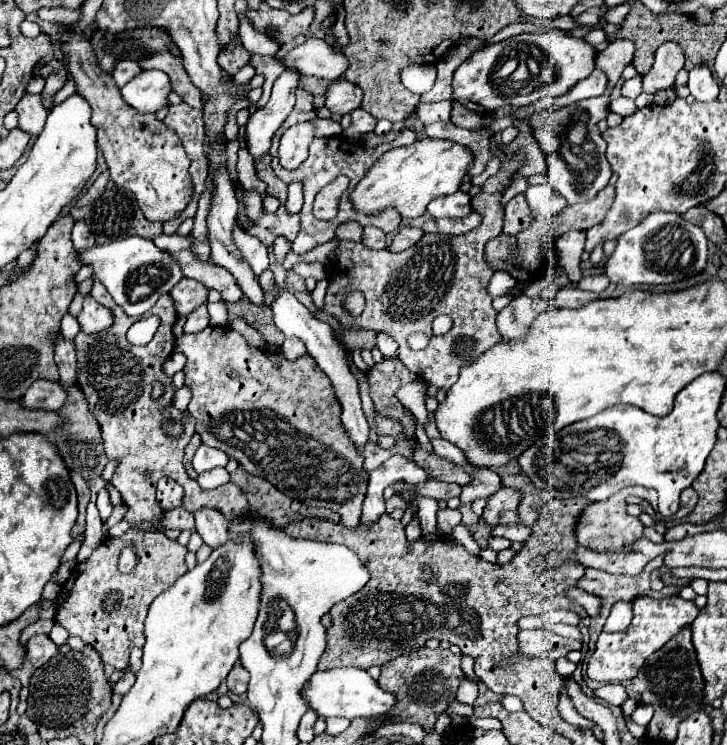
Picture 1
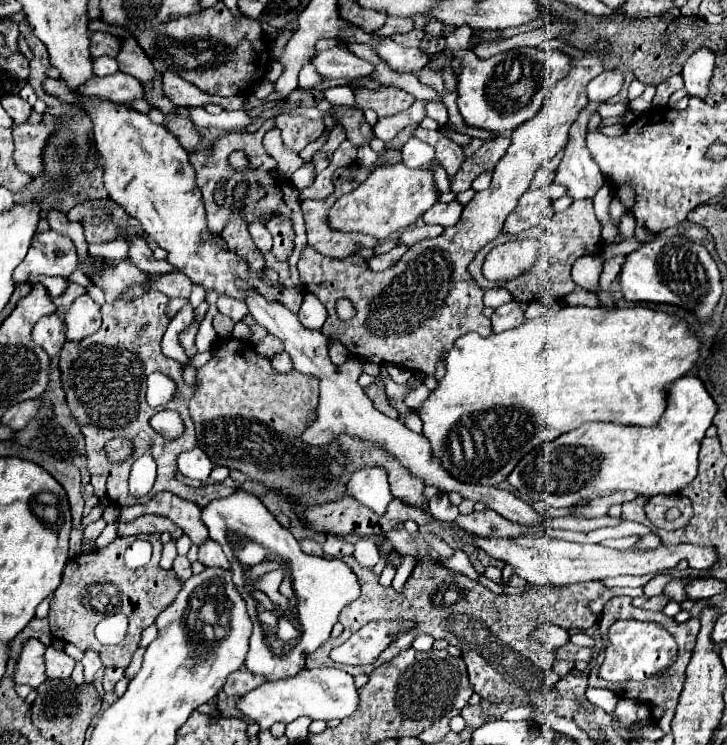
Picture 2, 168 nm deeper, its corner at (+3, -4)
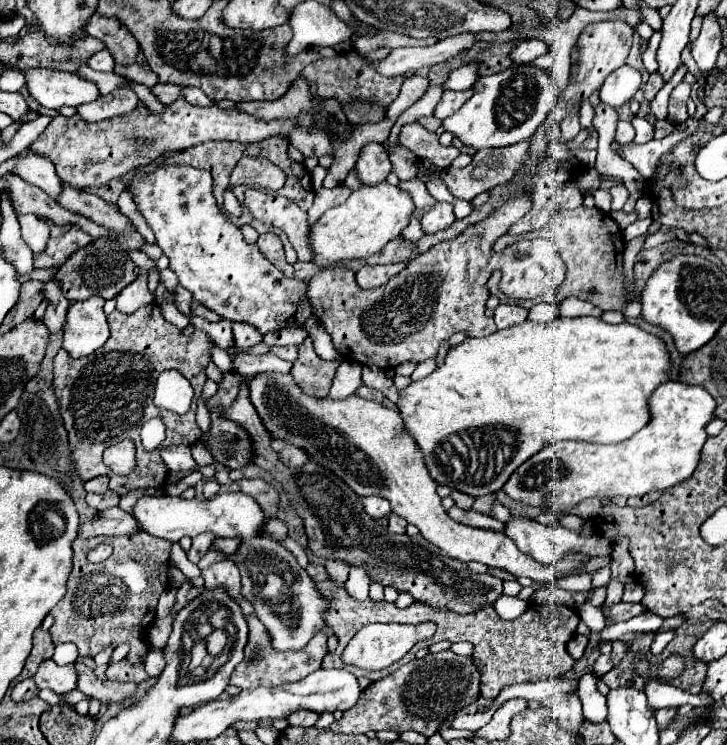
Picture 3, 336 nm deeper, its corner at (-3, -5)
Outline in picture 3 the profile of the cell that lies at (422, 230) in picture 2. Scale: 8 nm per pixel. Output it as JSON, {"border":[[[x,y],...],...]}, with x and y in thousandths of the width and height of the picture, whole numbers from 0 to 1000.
{"border":[[[568,289],[565,299],[563,299],[563,302],[554,307],[552,318],[554,318],[554,321],[560,321],[560,323],[576,323],[582,315],[585,315],[585,313],[582,313],[582,307],[579,307],[579,299],[576,299],[576,294]]]}

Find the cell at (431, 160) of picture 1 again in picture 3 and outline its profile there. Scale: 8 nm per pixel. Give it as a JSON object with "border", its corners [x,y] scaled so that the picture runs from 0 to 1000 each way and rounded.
{"border":[[[532,243],[510,251],[499,248],[488,254],[475,272],[447,283],[433,305],[428,305],[425,321],[433,340],[431,353],[436,353],[439,358],[455,358],[480,348],[505,348],[508,342],[524,337],[535,323],[546,321],[563,302],[568,286],[571,275],[565,262],[546,248],[535,248]]]}

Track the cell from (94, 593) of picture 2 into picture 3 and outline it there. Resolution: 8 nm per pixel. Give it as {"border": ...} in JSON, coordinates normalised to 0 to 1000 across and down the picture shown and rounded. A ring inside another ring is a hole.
{"border":[[[205,715],[177,718],[177,721],[131,721],[131,723],[120,723],[120,726],[103,723],[103,729],[100,729],[100,742],[103,742],[100,745],[100,766],[92,780],[92,799],[70,817],[70,826],[76,828],[76,836],[70,842],[73,860],[76,863],[89,863],[89,860],[103,863],[111,882],[131,882],[136,874],[142,874],[150,866],[161,868],[164,863],[175,863],[180,868],[175,877],[175,887],[183,893],[197,890],[205,877],[205,866],[202,866],[199,855],[202,855],[208,836],[213,834],[216,804],[232,785],[232,772],[230,772],[232,740],[235,740],[235,726],[210,721]],[[139,729],[153,732],[155,745],[147,753],[128,758],[120,753],[120,742]]]}

